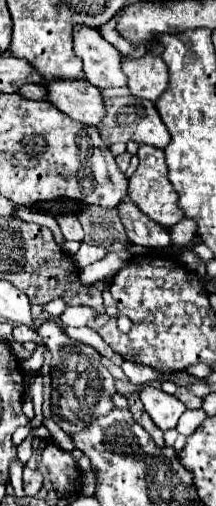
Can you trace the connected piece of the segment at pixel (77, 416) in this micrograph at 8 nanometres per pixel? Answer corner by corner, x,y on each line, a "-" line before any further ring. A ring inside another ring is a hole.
53,320
45,322
37,330
37,334
43,338
43,342
47,344
47,348
53,356
51,418
57,422
57,426
63,432
75,434
75,432
87,428
91,424
91,420
105,416
113,408
111,396
115,394
115,380
109,374
109,370
105,368
99,352
95,352
91,346
71,342

